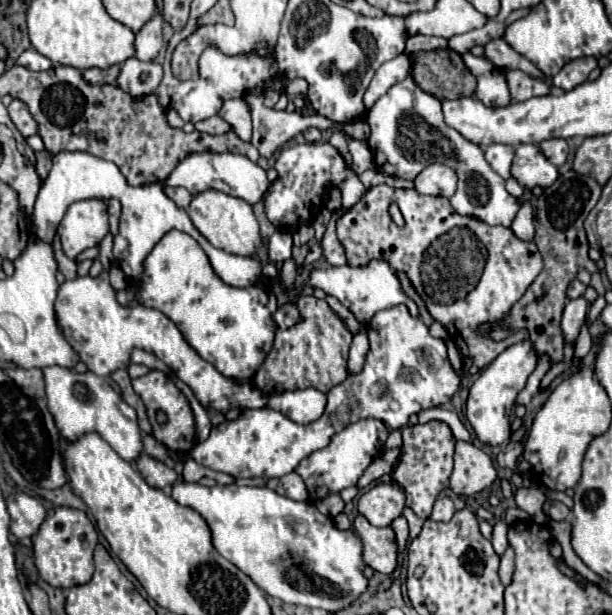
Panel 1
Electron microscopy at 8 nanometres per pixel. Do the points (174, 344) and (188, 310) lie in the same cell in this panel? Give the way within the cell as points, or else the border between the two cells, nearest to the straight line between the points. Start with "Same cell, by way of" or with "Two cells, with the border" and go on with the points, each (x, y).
Two cells, with the border (147, 307), (164, 312), (165, 316), (168, 316), (177, 325), (187, 344), (203, 360), (210, 362)

